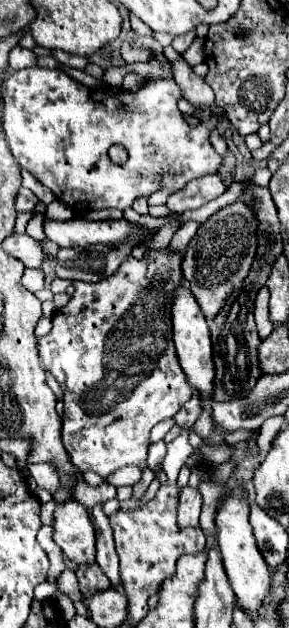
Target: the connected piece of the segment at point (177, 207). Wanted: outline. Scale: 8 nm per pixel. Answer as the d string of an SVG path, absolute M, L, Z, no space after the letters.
M214 172L210 176L200 176L196 180L190 180L186 184L186 188L182 188L180 192L174 192L166 206L172 212L184 212L184 210L192 210L192 208L200 208L202 204L222 196L226 192L226 184L224 184L224 174Z

